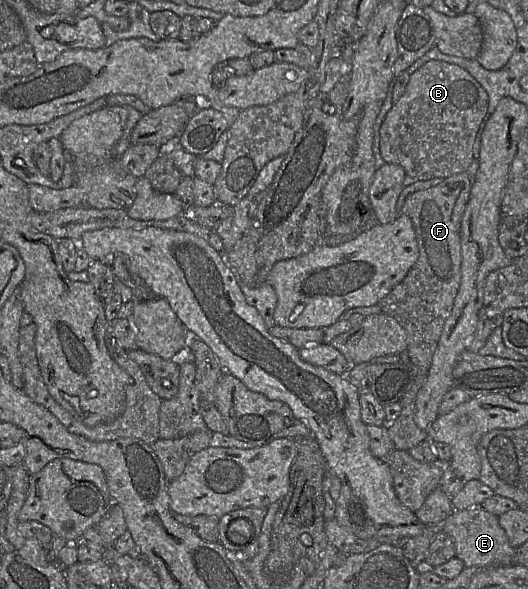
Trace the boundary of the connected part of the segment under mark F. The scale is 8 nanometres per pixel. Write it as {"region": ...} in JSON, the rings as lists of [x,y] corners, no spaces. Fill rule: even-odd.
{"region":[[[465,172],[458,173],[444,178],[437,186],[410,194],[406,198],[401,210],[401,213],[407,215],[412,221],[418,244],[419,256],[405,278],[397,284],[388,295],[378,302],[382,312],[396,319],[404,328],[407,335],[406,352],[408,352],[411,363],[416,369],[416,376],[412,385],[400,400],[402,406],[400,415],[394,422],[387,423],[388,434],[395,449],[398,450],[409,451],[411,448],[429,438],[427,432],[421,430],[415,423],[415,402],[417,393],[427,376],[444,324],[451,314],[454,300],[460,287],[462,262],[460,224],[470,196],[470,188],[471,185],[468,175]]]}

